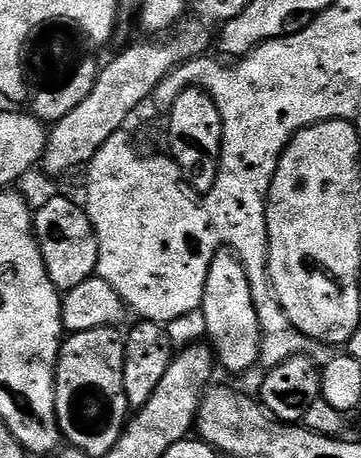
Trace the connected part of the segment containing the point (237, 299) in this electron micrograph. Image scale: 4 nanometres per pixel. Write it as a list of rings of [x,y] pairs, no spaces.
[[[222,250],[212,258],[201,309],[208,327],[206,339],[220,369],[223,367],[227,372],[247,372],[254,364],[260,363],[263,335],[257,318],[257,306],[245,266],[234,252]]]

